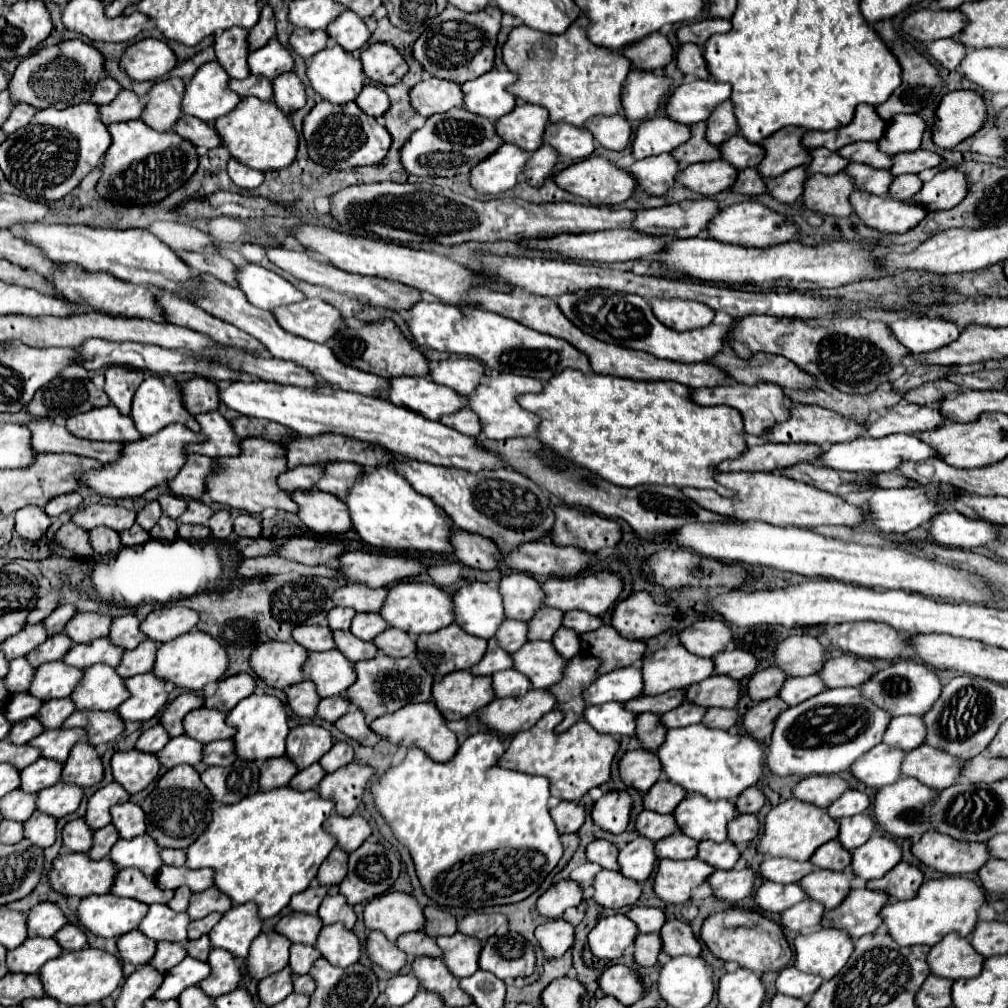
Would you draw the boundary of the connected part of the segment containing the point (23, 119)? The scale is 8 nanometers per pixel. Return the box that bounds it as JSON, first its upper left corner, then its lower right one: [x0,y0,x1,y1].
[2,103,38,133]

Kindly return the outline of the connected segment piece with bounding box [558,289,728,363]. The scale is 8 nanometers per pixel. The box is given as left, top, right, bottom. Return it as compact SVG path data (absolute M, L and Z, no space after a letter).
M610 289L564 293L558 297L558 307L584 333L612 345L646 351L660 359L696 363L706 361L708 357L726 349L726 325L708 325L704 329L692 329L684 333L668 329L654 317L648 301L644 301L644 297L636 297L634 293L612 293Z

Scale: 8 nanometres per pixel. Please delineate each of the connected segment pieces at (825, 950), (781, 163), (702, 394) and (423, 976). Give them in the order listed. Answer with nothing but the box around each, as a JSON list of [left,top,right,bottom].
[[794,927,854,979],[756,127,810,177],[690,383,788,437],[412,957,472,1007]]

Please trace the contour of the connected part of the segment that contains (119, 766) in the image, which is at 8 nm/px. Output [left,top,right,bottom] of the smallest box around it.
[112,749,160,793]

